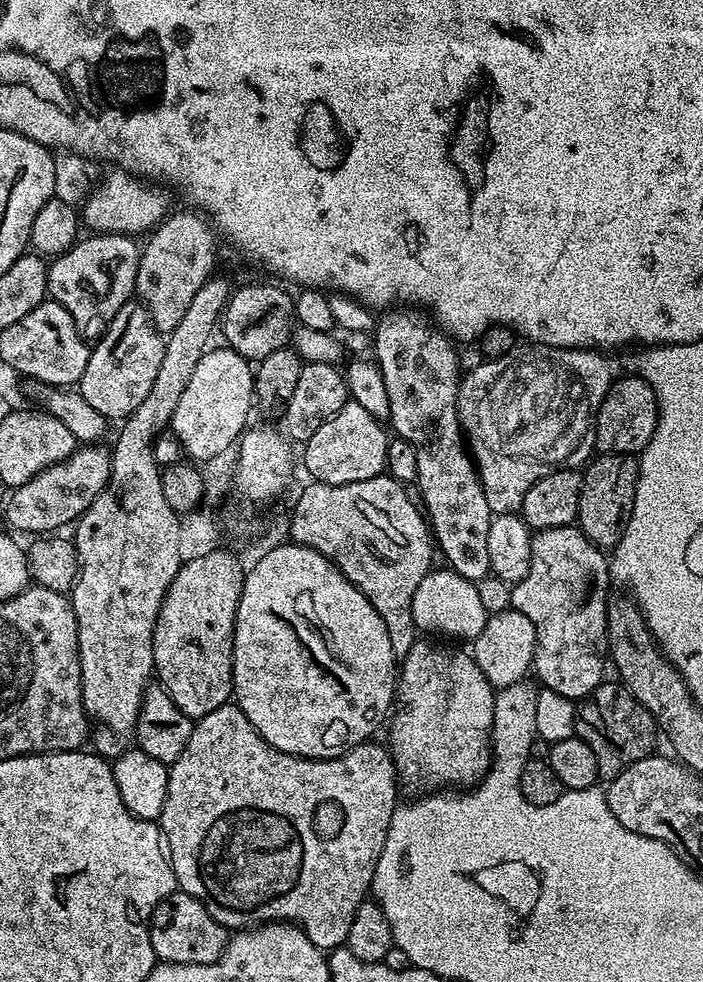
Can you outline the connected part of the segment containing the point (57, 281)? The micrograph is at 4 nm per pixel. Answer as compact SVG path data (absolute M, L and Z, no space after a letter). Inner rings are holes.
M92 234L89 240L77 239L76 245L55 257L48 264L48 296L56 300L74 318L74 326L85 342L95 342L104 335L114 314L133 299L136 290L136 266L138 263L138 244L135 239L124 234Z

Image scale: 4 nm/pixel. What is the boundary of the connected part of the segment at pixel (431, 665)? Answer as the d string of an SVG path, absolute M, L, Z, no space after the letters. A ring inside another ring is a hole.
M417 639L413 648L402 657L398 668L394 711L390 716L392 762L399 783L403 787L405 784L412 792L420 792L416 794L429 790L468 790L479 784L492 767L492 719L496 692L467 651L427 644L424 640L427 639Z

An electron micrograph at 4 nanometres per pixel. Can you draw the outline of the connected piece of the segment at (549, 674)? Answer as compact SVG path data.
M576 526L546 528L537 531L531 539L529 572L524 580L514 584L511 607L517 608L519 612L526 614L526 618L530 618L530 622L534 622L536 631L534 676L535 672L537 676L535 679L545 689L564 695L570 701L579 702L605 679L606 656L602 650L608 646L610 564L605 553Z

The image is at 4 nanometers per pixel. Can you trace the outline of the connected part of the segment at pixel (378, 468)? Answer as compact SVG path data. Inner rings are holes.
M349 399L348 403L334 414L303 445L304 468L313 481L321 484L349 484L362 482L366 478L381 475L386 468L386 450L389 433L384 433L385 425L372 417L366 406Z

